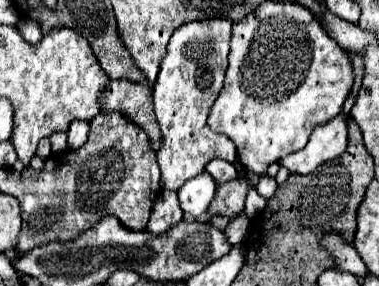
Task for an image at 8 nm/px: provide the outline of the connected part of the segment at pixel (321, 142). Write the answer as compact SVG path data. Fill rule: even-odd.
M340 113L327 124L321 124L321 128L315 128L307 146L283 158L279 164L295 174L311 174L323 162L341 156L348 144L347 117Z

